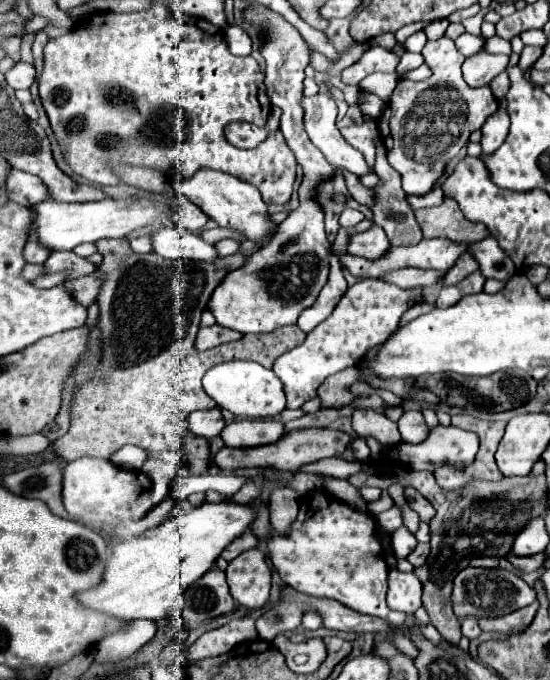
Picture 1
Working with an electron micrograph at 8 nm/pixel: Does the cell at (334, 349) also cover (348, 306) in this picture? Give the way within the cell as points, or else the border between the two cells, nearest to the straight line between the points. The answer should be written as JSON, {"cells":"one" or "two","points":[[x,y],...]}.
{"cells":"one","points":[[341,326]]}

